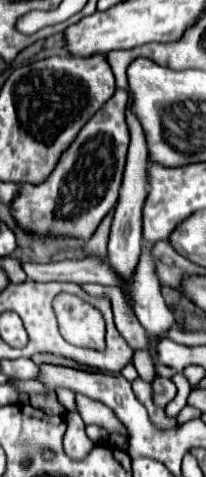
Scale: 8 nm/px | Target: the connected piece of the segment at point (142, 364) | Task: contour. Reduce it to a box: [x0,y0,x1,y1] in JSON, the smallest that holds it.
[132,349,153,384]

